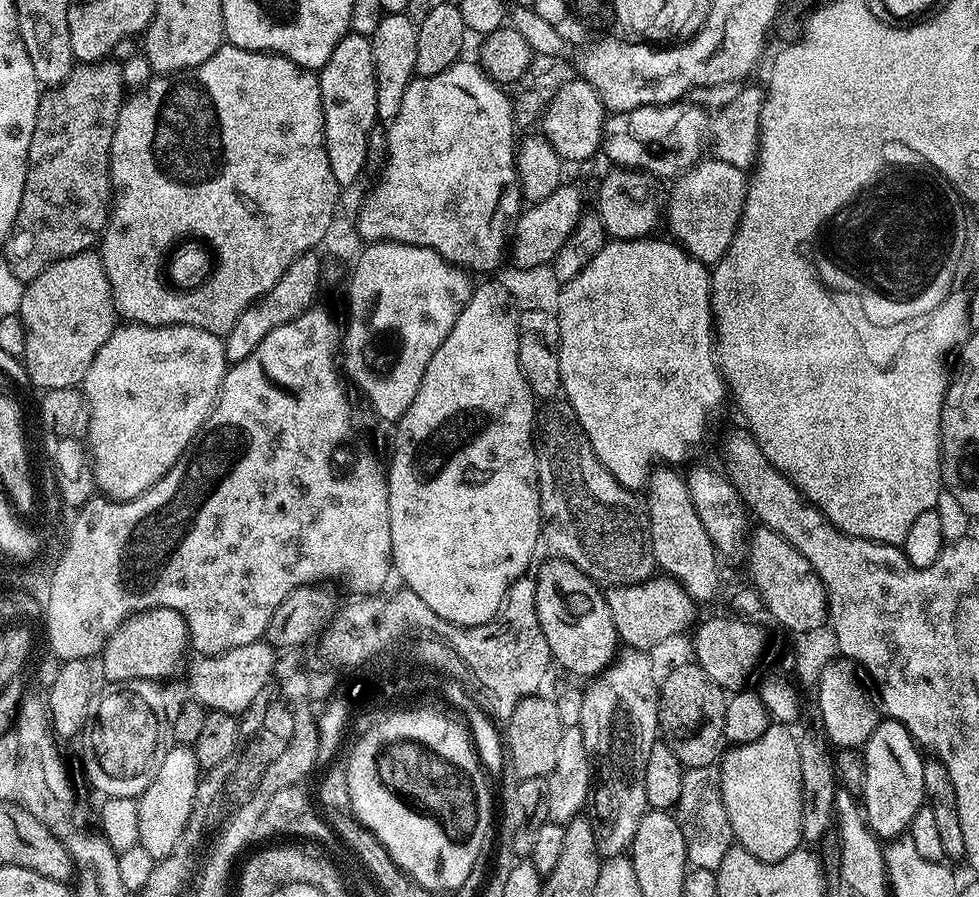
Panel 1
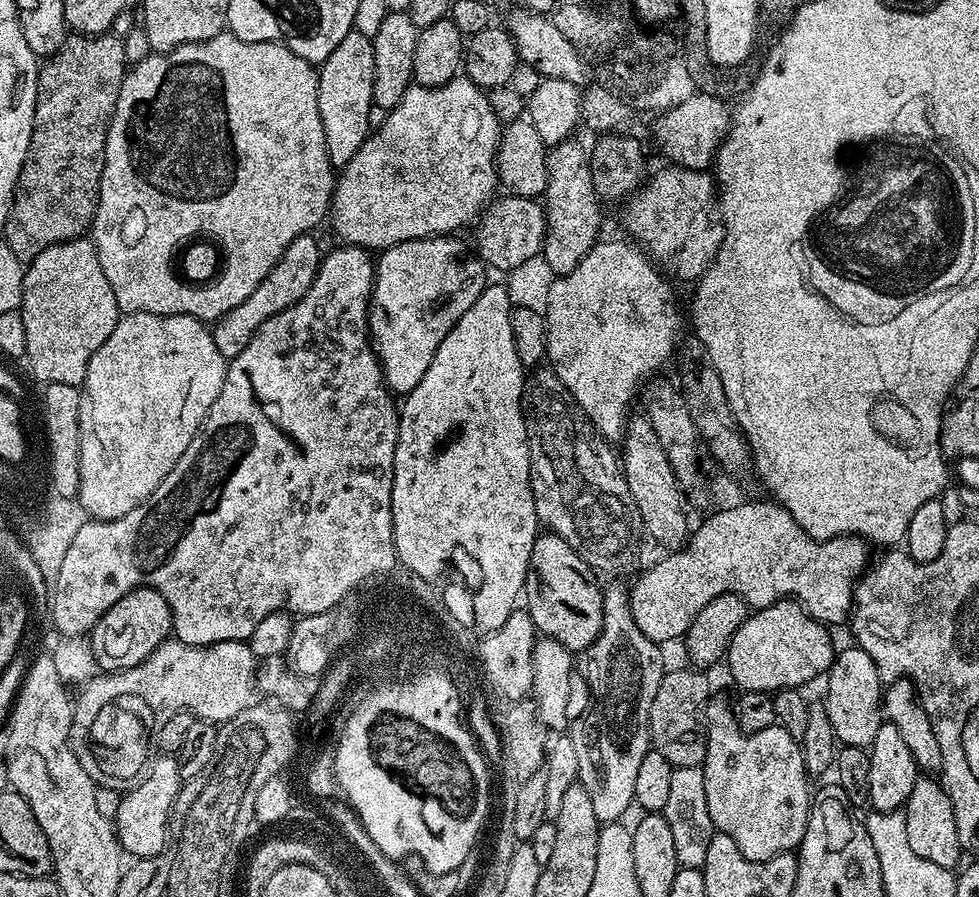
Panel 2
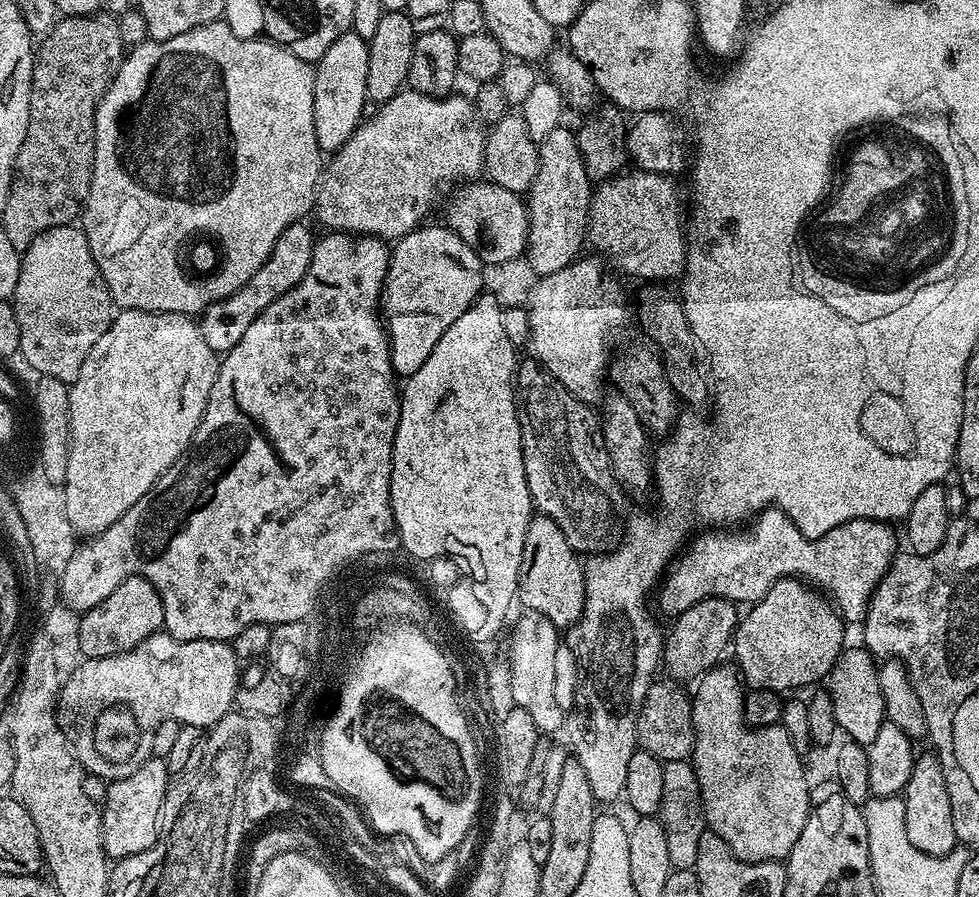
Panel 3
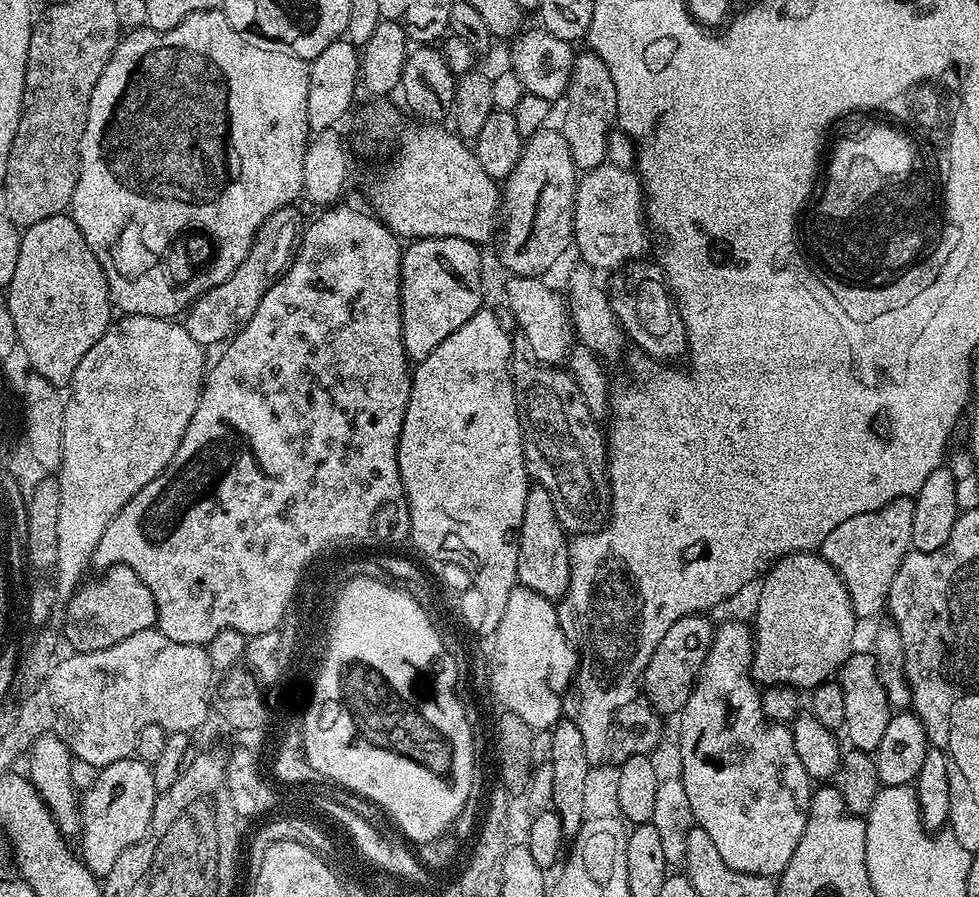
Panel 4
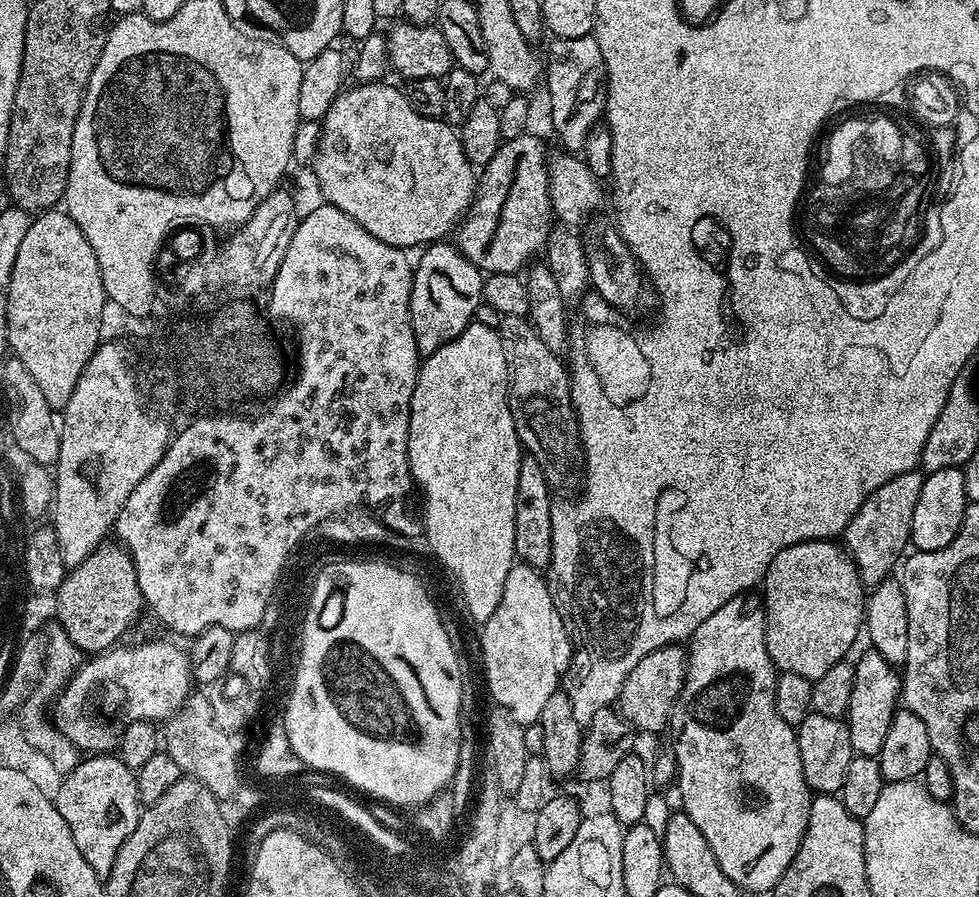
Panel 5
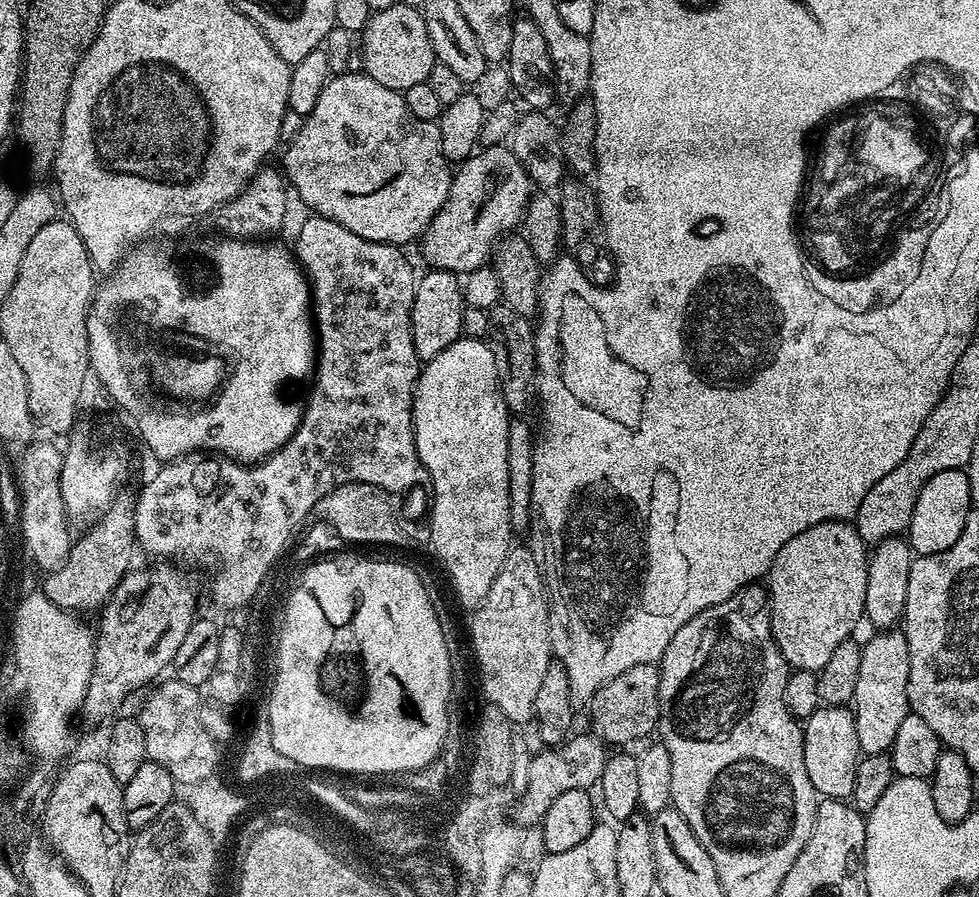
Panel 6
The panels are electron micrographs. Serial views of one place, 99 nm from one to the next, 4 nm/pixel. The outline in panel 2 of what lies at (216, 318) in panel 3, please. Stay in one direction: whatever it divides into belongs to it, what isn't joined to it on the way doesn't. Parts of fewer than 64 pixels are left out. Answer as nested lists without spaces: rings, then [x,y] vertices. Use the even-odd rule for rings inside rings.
[[[305,234],[294,238],[294,242],[286,246],[282,258],[278,258],[274,270],[270,270],[266,278],[262,278],[258,290],[254,290],[254,294],[250,294],[246,302],[234,306],[230,314],[226,314],[221,320],[211,325],[210,331],[214,338],[214,346],[218,346],[218,354],[222,354],[225,361],[231,362],[238,354],[242,354],[242,350],[246,350],[246,346],[250,346],[250,338],[254,338],[262,322],[274,318],[274,314],[282,314],[282,310],[294,306],[294,302],[298,302],[298,298],[302,298],[306,290],[310,290],[322,259],[320,244],[314,237],[315,235]]]

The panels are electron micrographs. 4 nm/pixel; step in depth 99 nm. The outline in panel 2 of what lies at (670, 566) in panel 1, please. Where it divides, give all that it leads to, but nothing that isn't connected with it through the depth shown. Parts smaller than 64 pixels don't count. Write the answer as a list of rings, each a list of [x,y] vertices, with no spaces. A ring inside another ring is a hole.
[[[636,414],[627,421],[626,431],[622,437],[622,467],[626,486],[630,486],[630,498],[638,506],[638,514],[644,523],[644,531],[662,546],[673,552],[682,548],[690,536],[690,524],[686,520],[683,493],[676,483],[676,475],[670,466],[666,452],[654,434],[654,426],[642,414]]]

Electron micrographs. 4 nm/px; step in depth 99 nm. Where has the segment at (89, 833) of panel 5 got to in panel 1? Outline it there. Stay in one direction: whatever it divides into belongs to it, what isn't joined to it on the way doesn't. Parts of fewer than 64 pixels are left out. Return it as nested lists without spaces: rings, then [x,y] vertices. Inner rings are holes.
[[[172,746],[163,753],[160,769],[150,782],[147,790],[138,798],[137,814],[138,844],[155,862],[162,861],[181,847],[180,839],[185,839],[188,819],[196,801],[196,790],[200,786],[202,767],[196,761],[191,747]]]

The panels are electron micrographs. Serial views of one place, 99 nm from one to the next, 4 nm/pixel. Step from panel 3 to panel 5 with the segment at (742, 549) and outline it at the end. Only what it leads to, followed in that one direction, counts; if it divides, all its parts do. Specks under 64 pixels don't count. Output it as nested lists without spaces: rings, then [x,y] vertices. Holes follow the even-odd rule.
[[[920,470],[890,478],[890,482],[878,486],[878,490],[874,490],[870,498],[862,502],[858,514],[850,518],[846,530],[842,533],[842,547],[848,553],[848,557],[856,563],[860,580],[865,586],[875,586],[889,579],[901,559],[900,551],[904,547],[906,549],[909,547],[914,522],[914,505],[918,503],[918,494],[922,490],[924,478],[925,473]]]

